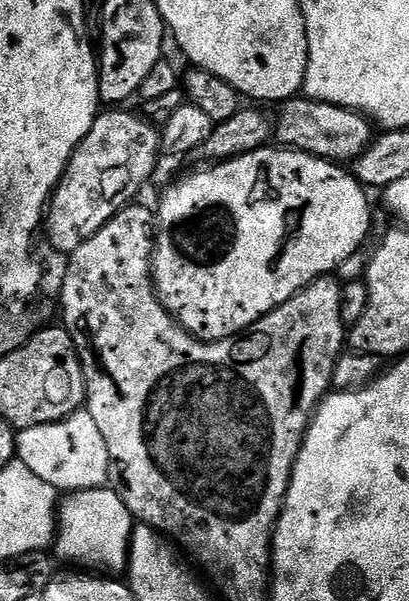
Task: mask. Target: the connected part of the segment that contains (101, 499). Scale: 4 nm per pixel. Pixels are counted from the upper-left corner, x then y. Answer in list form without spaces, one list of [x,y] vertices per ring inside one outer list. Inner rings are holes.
[[[110,488],[76,490],[62,499],[57,510],[57,533],[53,543],[56,559],[68,558],[83,566],[92,566],[92,571],[106,572],[111,576],[128,569],[129,547],[133,519],[119,495]],[[107,570],[107,571],[103,571]]]

